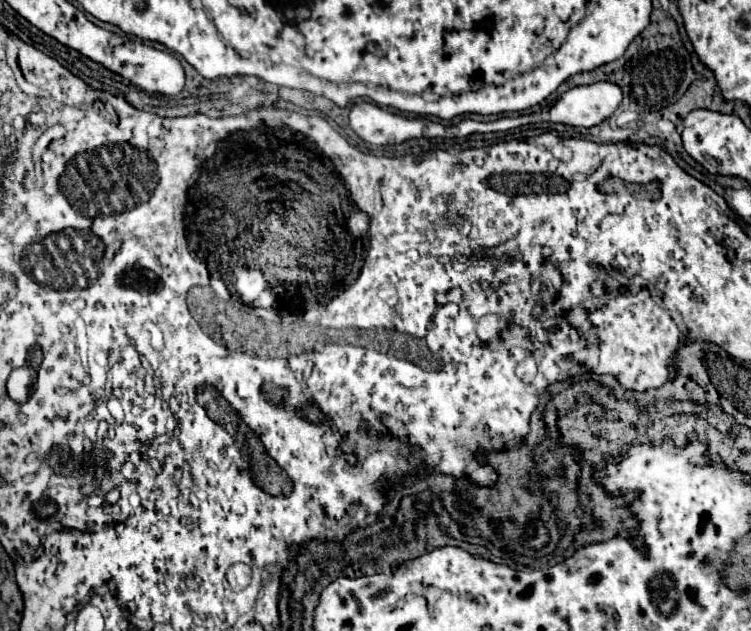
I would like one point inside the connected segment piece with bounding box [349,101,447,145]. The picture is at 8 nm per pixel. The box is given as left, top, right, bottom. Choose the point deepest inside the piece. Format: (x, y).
(378, 127)

